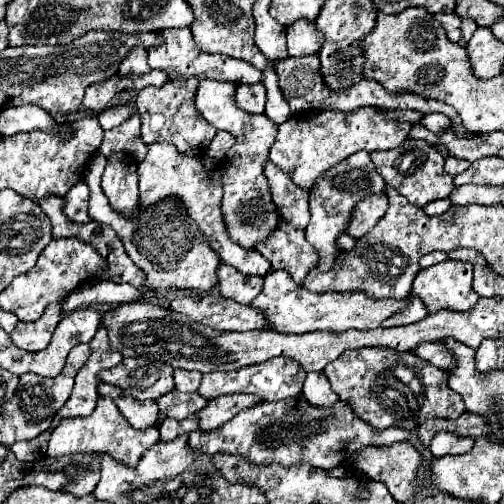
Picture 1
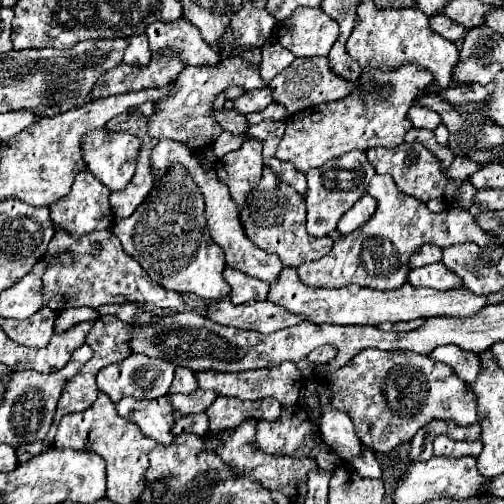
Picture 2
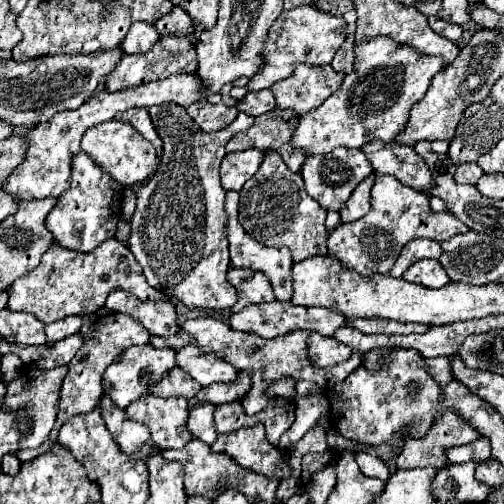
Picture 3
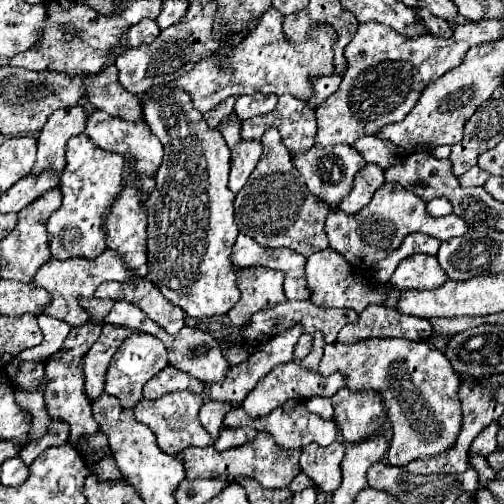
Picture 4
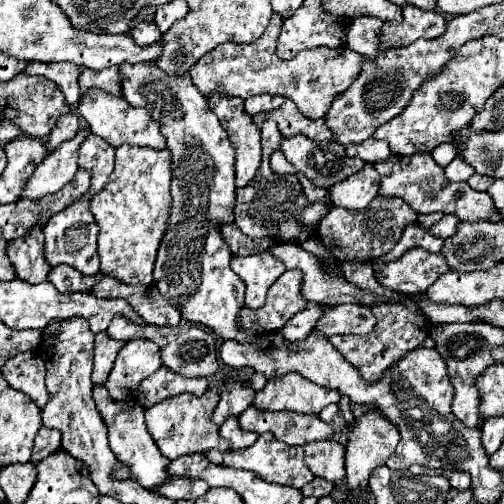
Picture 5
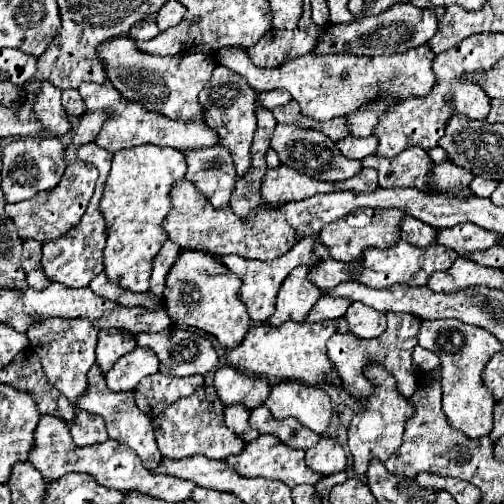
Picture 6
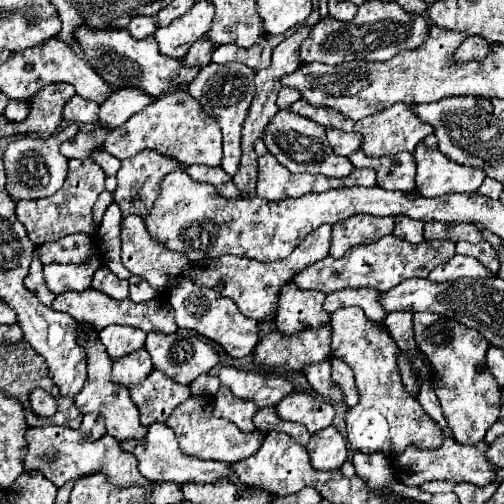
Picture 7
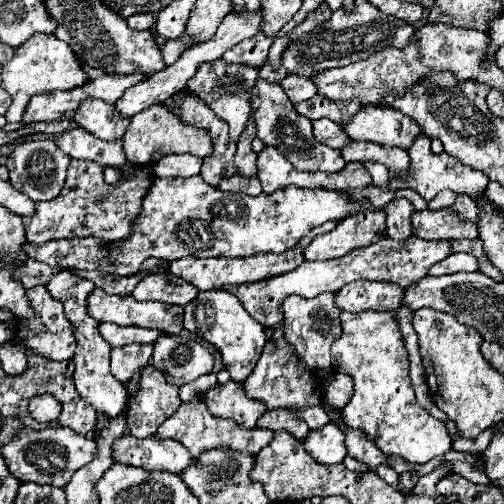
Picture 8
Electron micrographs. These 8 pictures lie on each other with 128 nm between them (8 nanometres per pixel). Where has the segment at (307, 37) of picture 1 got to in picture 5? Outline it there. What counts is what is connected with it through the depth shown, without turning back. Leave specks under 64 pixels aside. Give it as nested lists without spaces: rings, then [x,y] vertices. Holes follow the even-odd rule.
[[[274,14],[268,30],[264,32],[260,40],[252,44],[226,42],[226,44],[220,44],[220,48],[204,54],[198,60],[198,64],[194,64],[190,70],[190,76],[196,88],[204,96],[210,96],[214,90],[230,94],[230,96],[238,96],[238,98],[248,98],[254,94],[278,94],[284,98],[292,98],[298,110],[306,118],[310,120],[324,118],[334,98],[344,94],[346,88],[362,72],[364,58],[350,48],[336,48],[336,50],[316,48],[316,50],[304,50],[296,54],[294,60],[284,62],[276,56],[276,36],[280,34],[280,24],[282,24],[282,18]]]

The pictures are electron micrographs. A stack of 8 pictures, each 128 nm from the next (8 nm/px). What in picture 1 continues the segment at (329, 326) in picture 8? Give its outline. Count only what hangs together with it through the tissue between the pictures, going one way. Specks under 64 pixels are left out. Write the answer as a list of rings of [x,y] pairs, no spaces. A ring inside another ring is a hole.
[[[220,264],[218,280],[220,280],[220,284],[218,284],[220,294],[224,298],[232,298],[240,304],[252,302],[264,286],[262,276],[244,276],[242,272],[238,272],[236,268],[232,268],[228,264]]]

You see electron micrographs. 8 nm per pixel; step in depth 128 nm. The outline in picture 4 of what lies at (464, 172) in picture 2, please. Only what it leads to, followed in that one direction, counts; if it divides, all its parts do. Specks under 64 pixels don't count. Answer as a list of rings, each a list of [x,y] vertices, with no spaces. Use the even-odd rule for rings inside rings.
[[[474,166],[474,168],[468,170],[464,176],[460,176],[460,184],[462,184],[462,186],[484,186],[488,178],[490,178],[488,172],[484,172],[484,170],[480,170],[478,166]]]

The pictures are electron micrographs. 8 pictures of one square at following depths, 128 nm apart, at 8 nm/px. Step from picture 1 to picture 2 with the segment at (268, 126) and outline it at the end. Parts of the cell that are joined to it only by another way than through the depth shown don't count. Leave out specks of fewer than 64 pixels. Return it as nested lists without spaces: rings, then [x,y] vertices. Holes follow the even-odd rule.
[[[220,110],[220,112],[214,112],[214,118],[222,124],[224,130],[228,132],[236,132],[236,134],[244,134],[246,128],[248,128],[248,122],[242,114],[238,114],[236,110]],[[256,140],[244,142],[240,150],[230,152],[228,156],[218,160],[216,174],[230,188],[230,194],[236,200],[238,210],[244,204],[244,196],[260,182],[262,168],[262,152]]]

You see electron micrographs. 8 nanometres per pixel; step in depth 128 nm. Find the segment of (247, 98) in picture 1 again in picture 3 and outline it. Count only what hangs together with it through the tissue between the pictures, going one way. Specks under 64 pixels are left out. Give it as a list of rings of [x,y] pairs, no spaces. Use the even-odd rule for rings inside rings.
[[[260,90],[260,92],[248,92],[242,100],[236,102],[236,108],[250,116],[260,116],[276,108],[276,100],[272,90]]]

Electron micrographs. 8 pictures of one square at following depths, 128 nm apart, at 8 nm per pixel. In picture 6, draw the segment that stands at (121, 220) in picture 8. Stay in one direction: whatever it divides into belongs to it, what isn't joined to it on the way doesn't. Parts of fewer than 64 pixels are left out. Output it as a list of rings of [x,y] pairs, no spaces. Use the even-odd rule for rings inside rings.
[[[76,160],[72,164],[68,164],[60,184],[52,190],[52,192],[38,192],[36,196],[32,196],[32,200],[24,200],[24,202],[16,202],[16,204],[6,204],[6,214],[12,216],[14,224],[18,226],[20,236],[38,240],[38,242],[50,242],[56,240],[60,236],[64,236],[68,230],[72,230],[80,218],[86,212],[86,206],[94,194],[94,186],[98,180],[98,170],[94,164]],[[166,240],[160,248],[160,252],[154,256],[152,260],[152,276],[150,276],[150,292],[156,294],[158,298],[162,298],[164,294],[164,286],[166,286],[166,276],[170,272],[170,268],[174,266],[174,262],[180,256],[180,246]]]

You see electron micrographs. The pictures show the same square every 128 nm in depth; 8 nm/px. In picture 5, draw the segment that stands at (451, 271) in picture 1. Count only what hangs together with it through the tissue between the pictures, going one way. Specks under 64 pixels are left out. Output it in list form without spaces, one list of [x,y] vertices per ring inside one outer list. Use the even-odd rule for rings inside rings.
[[[410,248],[400,258],[380,264],[374,276],[384,288],[394,292],[422,294],[440,274],[448,270],[450,268],[440,252],[432,254],[422,248]]]

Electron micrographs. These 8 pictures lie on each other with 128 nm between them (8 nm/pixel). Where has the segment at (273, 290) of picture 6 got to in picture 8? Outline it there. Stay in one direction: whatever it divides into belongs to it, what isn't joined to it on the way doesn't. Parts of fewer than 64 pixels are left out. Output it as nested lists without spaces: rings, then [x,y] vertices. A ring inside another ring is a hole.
[[[332,220],[332,222],[324,222],[320,228],[312,228],[312,232],[308,232],[308,236],[304,236],[304,240],[296,244],[296,248],[290,248],[288,252],[282,252],[282,254],[268,252],[268,254],[254,254],[248,258],[183,258],[176,262],[168,262],[170,274],[188,280],[190,284],[196,284],[196,288],[200,290],[220,290],[224,284],[244,284],[244,282],[264,280],[268,276],[280,276],[280,274],[296,270],[304,262],[304,248],[310,244],[310,240],[314,240],[318,234],[334,230],[336,224],[338,222]]]

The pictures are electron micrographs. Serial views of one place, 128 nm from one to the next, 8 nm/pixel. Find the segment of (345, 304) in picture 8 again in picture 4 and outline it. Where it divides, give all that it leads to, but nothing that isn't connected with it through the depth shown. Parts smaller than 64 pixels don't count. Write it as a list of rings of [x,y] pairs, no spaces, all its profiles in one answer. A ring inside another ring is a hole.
[[[294,324],[292,328],[286,328],[284,332],[272,336],[268,342],[264,342],[262,350],[254,352],[254,354],[252,354],[248,360],[244,360],[242,364],[232,366],[232,370],[226,374],[226,378],[224,378],[222,382],[216,382],[216,384],[210,386],[210,396],[212,396],[212,400],[222,400],[222,402],[230,402],[230,404],[234,404],[234,406],[240,406],[242,400],[246,398],[246,394],[256,386],[256,382],[258,382],[262,376],[266,376],[266,374],[268,374],[272,368],[276,368],[278,364],[286,364],[288,360],[296,360],[292,352],[294,352],[294,346],[296,346],[296,342],[298,342],[298,338],[300,338],[302,334],[304,334],[302,326],[300,326],[300,324]]]

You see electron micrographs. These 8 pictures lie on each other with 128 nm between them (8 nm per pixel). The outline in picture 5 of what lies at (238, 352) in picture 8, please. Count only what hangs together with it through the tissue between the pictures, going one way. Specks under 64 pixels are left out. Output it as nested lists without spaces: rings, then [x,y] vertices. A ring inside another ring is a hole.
[[[154,60],[130,64],[122,62],[120,70],[120,86],[122,96],[132,106],[148,108],[154,120],[162,120],[164,136],[168,138],[168,150],[172,152],[172,210],[170,210],[170,224],[166,236],[160,242],[156,268],[154,268],[154,284],[158,286],[160,294],[180,312],[180,316],[188,322],[204,324],[212,328],[222,340],[238,340],[238,342],[254,342],[258,337],[242,332],[238,326],[238,314],[244,306],[244,282],[236,272],[230,268],[232,254],[228,252],[228,244],[220,240],[220,232],[216,232],[216,224],[234,224],[234,148],[208,108],[206,98],[196,90],[190,74],[170,76],[164,74]]]

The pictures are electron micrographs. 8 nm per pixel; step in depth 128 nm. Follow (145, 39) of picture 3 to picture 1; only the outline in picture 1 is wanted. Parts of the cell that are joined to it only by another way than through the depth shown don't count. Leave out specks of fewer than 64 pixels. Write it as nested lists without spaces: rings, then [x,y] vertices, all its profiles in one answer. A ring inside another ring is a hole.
[[[132,48],[128,56],[122,60],[118,74],[120,76],[140,76],[150,70],[148,60],[146,60],[146,50],[144,48]]]

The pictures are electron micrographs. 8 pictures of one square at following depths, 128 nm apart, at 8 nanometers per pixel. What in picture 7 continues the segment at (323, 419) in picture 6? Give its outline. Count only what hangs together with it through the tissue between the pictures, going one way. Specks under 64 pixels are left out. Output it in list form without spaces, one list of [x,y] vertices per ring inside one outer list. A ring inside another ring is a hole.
[[[292,392],[276,406],[280,418],[290,422],[304,424],[310,434],[316,434],[332,424],[334,420],[334,408],[332,404],[314,398],[312,394],[300,394]]]

